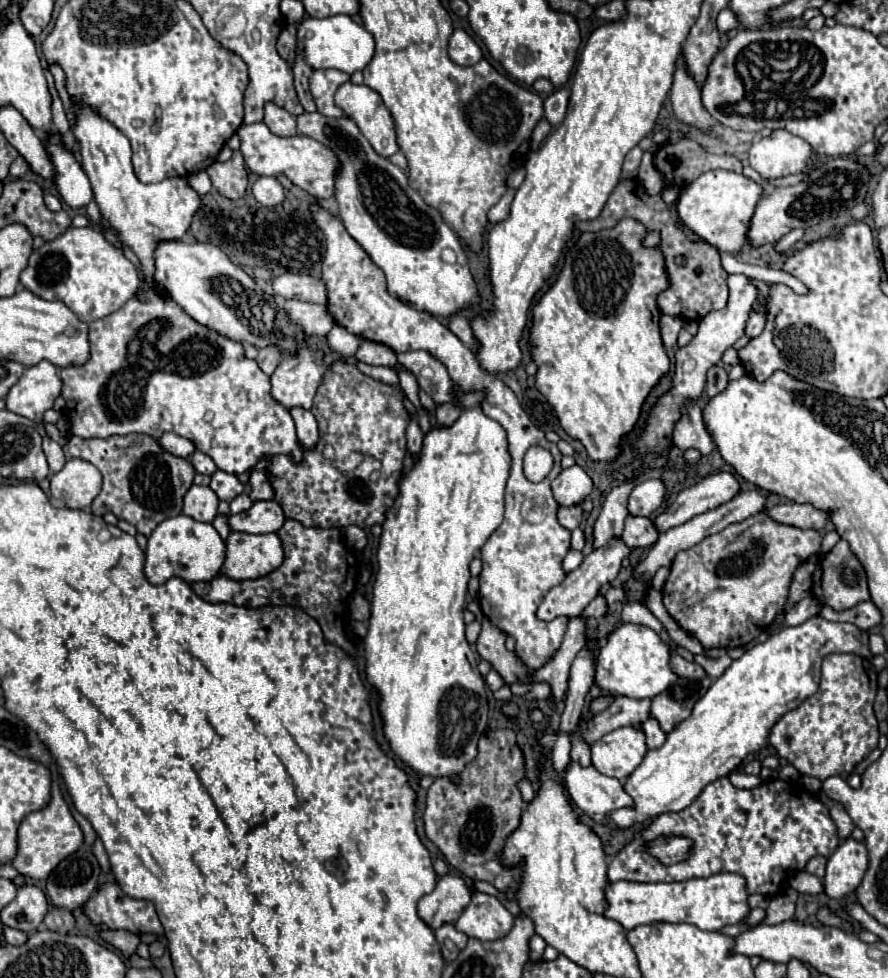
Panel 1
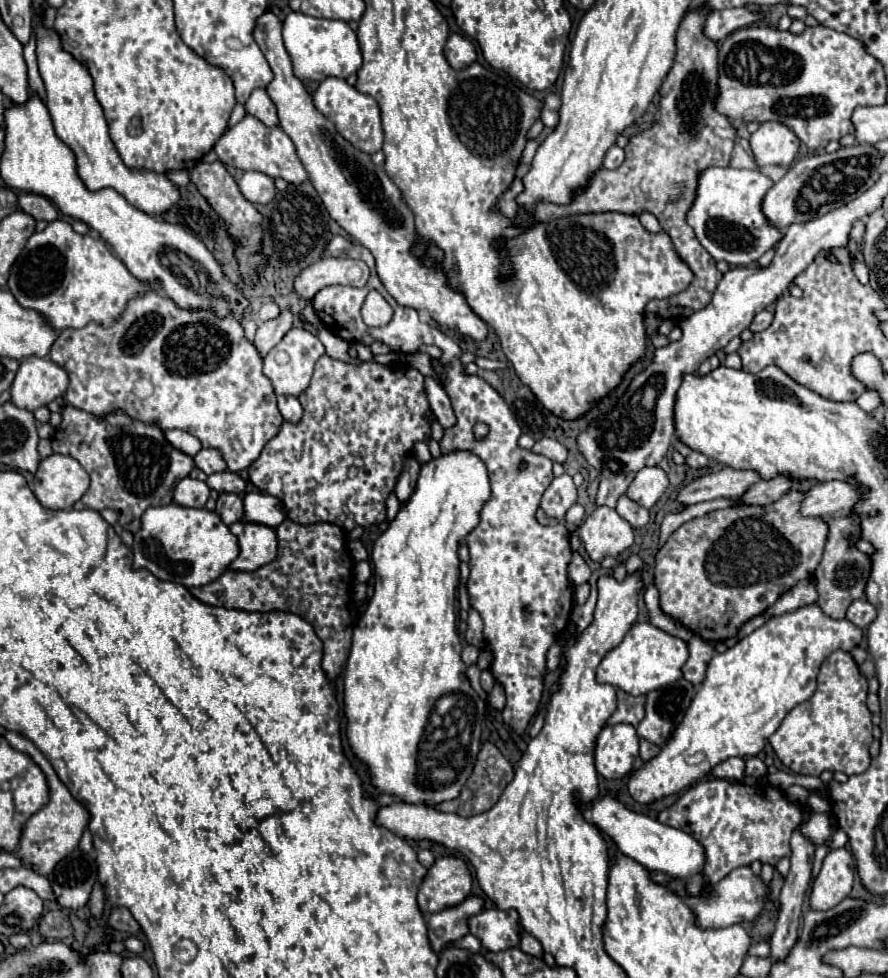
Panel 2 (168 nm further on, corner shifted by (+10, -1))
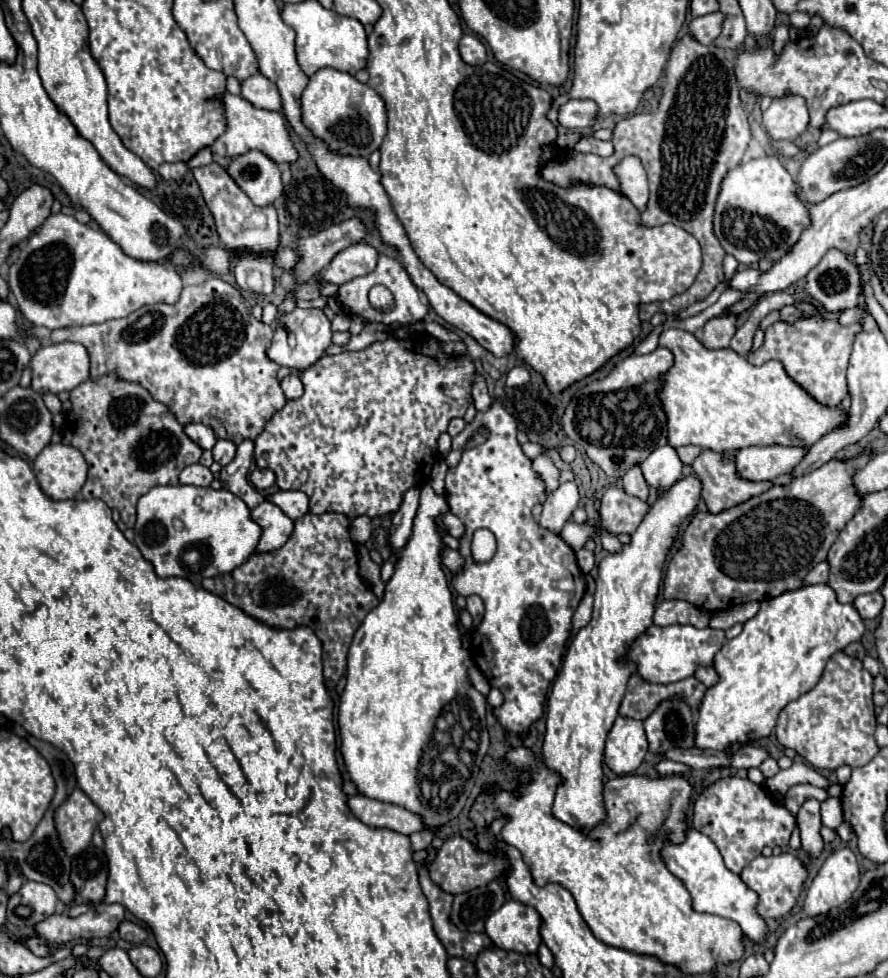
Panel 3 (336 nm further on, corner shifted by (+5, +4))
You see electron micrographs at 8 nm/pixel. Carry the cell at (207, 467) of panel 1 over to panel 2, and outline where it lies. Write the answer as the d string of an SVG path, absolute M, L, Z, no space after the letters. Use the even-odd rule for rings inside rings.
M213 447L201 449L199 455L195 455L193 459L195 459L195 465L199 469L203 469L207 475L217 473L217 471L227 471L227 463L225 463L223 455L219 453L219 449L213 449Z

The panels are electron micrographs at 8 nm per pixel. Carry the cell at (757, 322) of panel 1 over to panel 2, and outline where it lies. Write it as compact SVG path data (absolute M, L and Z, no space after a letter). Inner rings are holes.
M761 311L761 313L757 313L755 315L755 319L753 319L753 323L751 323L751 331L753 333L757 333L757 331L763 331L763 329L767 329L769 325L771 325L771 321L773 321L773 311Z

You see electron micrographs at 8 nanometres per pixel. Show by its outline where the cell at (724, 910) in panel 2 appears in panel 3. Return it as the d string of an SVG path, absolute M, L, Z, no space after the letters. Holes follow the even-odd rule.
M784 852L780 856L770 856L770 858L764 858L764 856L758 856L754 858L740 874L742 882L754 890L758 894L758 906L756 906L756 912L764 918L764 920L770 920L770 918L782 918L784 914L788 914L792 910L792 906L796 904L798 896L800 896L800 890L802 890L802 884L808 876L808 870L804 866L804 862L800 862L794 854L790 852Z

